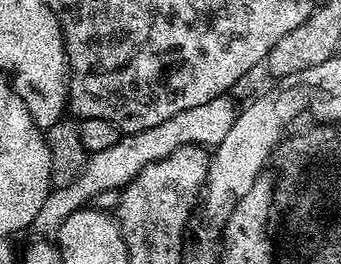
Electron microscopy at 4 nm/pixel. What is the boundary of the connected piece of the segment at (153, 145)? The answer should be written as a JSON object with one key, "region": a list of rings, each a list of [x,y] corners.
{"region":[[[225,94],[218,98],[210,98],[210,102],[202,102],[202,106],[193,106],[190,110],[182,110],[182,114],[174,114],[174,118],[166,118],[166,122],[158,122],[158,126],[150,126],[141,132],[121,135],[121,140],[105,146],[101,152],[87,157],[80,177],[64,188],[49,191],[42,210],[38,210],[38,218],[34,225],[35,231],[55,233],[60,223],[71,212],[81,211],[87,200],[100,196],[103,192],[115,193],[123,190],[146,166],[166,158],[174,150],[185,148],[188,144],[197,146],[215,146],[229,133],[237,113],[232,110],[231,95]]]}

